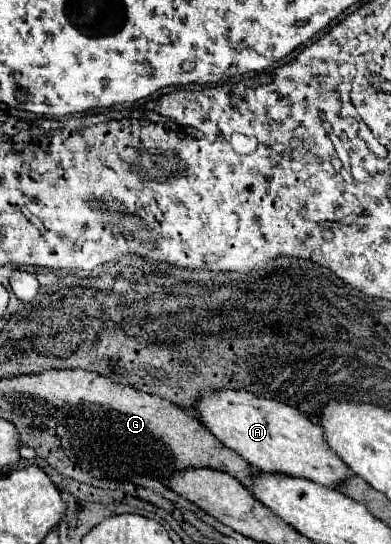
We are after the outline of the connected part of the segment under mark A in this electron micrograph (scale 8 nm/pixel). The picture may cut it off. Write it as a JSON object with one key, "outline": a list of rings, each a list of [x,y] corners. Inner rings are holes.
{"outline":[[[208,392],[196,406],[202,424],[218,440],[236,450],[246,462],[262,472],[280,472],[294,478],[306,478],[330,488],[338,488],[350,476],[346,462],[334,454],[324,438],[320,424],[314,424],[300,410],[278,400],[258,398],[250,392]]]}

